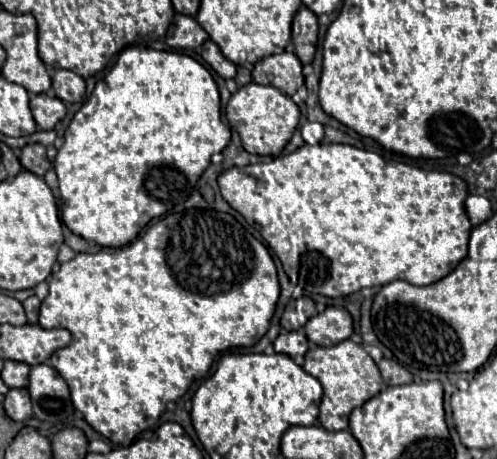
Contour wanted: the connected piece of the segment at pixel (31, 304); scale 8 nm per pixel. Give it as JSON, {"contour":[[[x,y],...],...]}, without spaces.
{"contour":[[[35,295],[23,301],[25,313],[27,313],[27,323],[31,323],[31,325],[37,323],[37,317],[39,317],[39,305],[41,305],[41,301],[39,301]]]}

